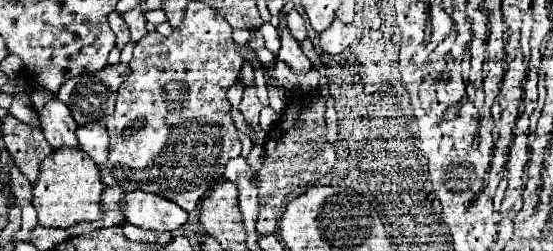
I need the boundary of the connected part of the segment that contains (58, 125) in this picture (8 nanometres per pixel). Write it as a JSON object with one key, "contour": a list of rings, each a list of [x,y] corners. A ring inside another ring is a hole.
{"contour":[[[58,98],[48,100],[44,108],[38,112],[38,118],[40,118],[40,130],[52,148],[78,146],[76,140],[78,124],[70,116],[70,108],[64,102],[60,102]]]}

